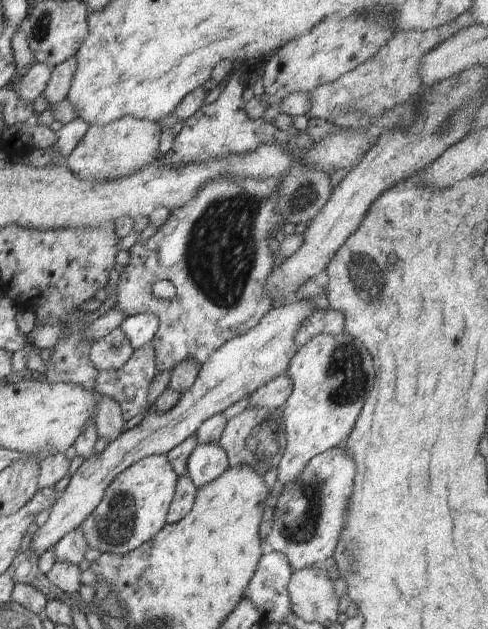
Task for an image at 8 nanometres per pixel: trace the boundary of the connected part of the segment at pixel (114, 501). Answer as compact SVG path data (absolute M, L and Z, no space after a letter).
M165 454L141 459L125 469L106 488L98 507L83 521L81 533L93 549L101 553L125 556L153 539L165 525L178 483Z

